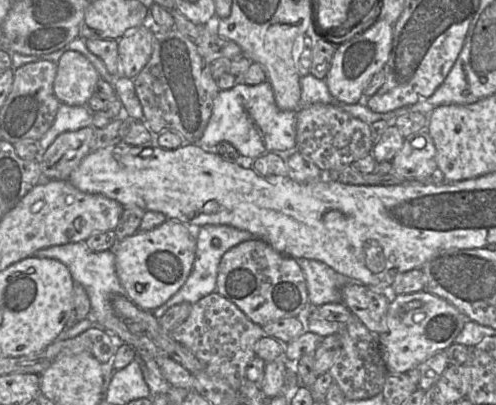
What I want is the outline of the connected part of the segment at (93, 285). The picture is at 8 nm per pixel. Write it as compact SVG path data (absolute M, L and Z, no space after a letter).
M81 241L41 249L32 256L58 260L69 269L73 280L82 285L88 295L91 304L93 326L104 329L104 324L107 322L107 319L116 315L111 305L111 297L114 294L126 296L126 291L116 274L115 255L112 250L94 252L89 249L86 241Z

